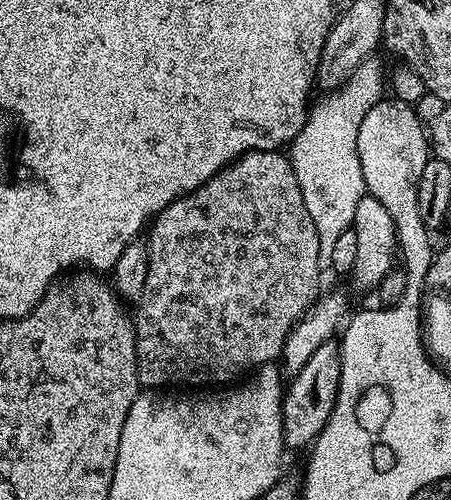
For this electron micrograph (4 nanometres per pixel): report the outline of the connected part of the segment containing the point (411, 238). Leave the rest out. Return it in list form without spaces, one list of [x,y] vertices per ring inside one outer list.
[[[393,96],[381,99],[378,104],[376,104],[373,108],[370,108],[370,111],[366,112],[366,116],[362,118],[362,123],[359,124],[358,156],[359,163],[360,165],[362,165],[362,174],[365,191],[369,194],[369,197],[378,200],[378,202],[382,204],[384,208],[386,208],[387,212],[390,213],[391,218],[394,220],[397,251],[400,259],[400,268],[403,270],[405,274],[405,288],[408,292],[410,292],[410,297],[412,297],[413,300],[422,304],[424,300],[424,294],[422,292],[423,290],[426,290],[429,268],[430,264],[432,263],[433,256],[435,254],[435,249],[434,246],[431,246],[430,244],[430,238],[432,238],[431,231],[428,231],[428,229],[426,228],[425,222],[422,220],[422,214],[420,211],[418,211],[418,180],[421,179],[422,171],[430,157],[430,145],[425,125],[422,126],[415,110],[416,108],[411,103],[398,100]]]

